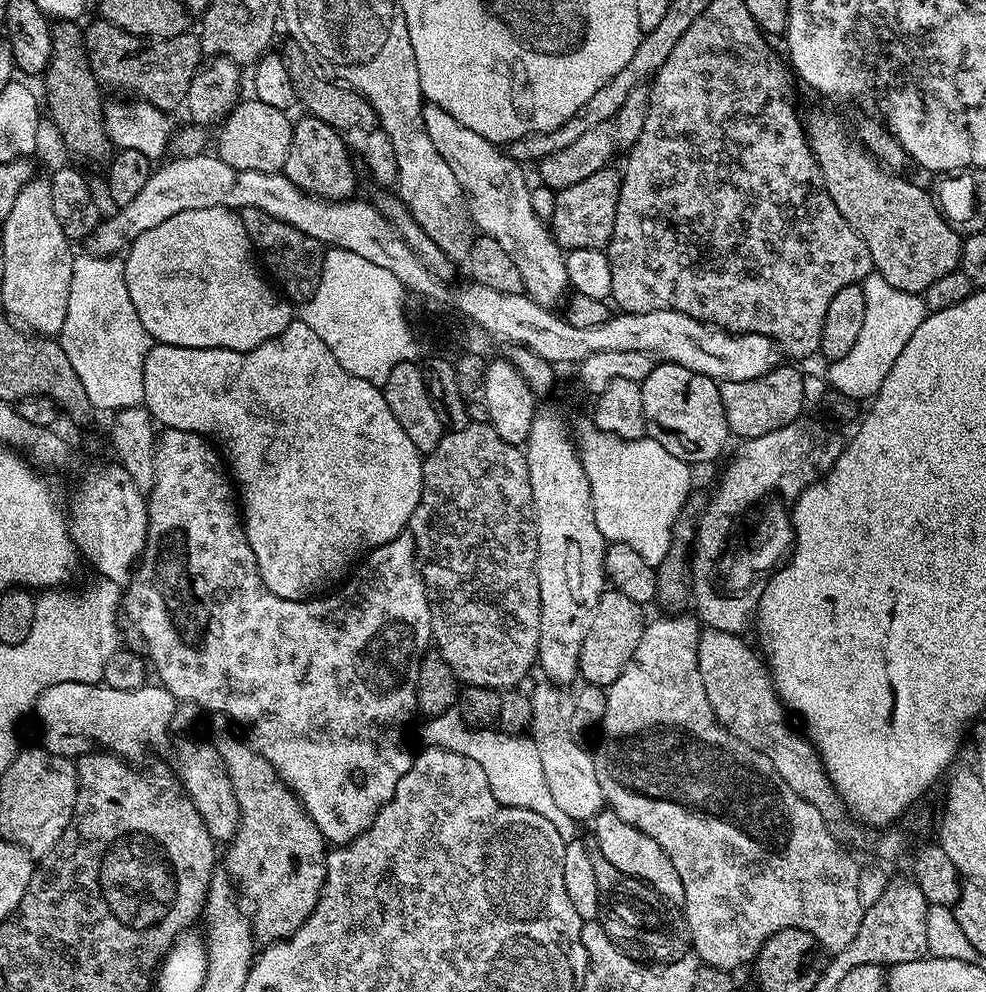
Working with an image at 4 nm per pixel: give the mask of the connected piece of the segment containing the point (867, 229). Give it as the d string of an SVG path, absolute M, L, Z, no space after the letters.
M828 112L806 116L806 131L810 150L820 163L824 188L838 206L838 214L866 242L873 269L890 286L922 294L930 282L959 269L962 237L948 225L929 189L895 176L859 139L853 136L852 140L843 122Z

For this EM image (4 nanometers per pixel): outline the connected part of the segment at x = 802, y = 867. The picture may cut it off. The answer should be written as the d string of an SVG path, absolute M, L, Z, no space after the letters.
M664 614L661 620L645 623L642 639L639 640L630 662L614 678L614 682L607 688L606 714L600 723L598 737L600 741L594 747L594 770L598 770L598 786L602 786L605 805L611 811L622 818L622 822L630 822L642 834L654 838L658 846L674 862L674 870L678 870L678 878L682 878L682 890L684 891L684 902L682 911L688 929L692 935L691 951L700 957L701 965L708 965L720 969L735 970L740 964L740 948L759 949L766 942L768 936L772 936L778 930L797 928L814 934L821 949L825 953L835 954L846 950L850 942L854 942L854 934L858 934L858 926L862 926L862 918L866 905L858 898L858 878L862 871L861 865L856 865L856 860L839 844L841 841L834 835L833 829L818 814L806 798L798 798L786 782L778 778L778 770L770 766L770 758L758 754L746 742L734 738L718 718L710 702L706 698L706 690L702 690L702 674L698 674L698 638L702 631L702 625L695 615L692 614Z

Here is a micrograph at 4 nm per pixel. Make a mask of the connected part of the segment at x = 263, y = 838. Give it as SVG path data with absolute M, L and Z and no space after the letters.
M216 710L212 716L211 744L222 754L222 762L230 774L234 786L234 798L238 798L240 825L232 835L228 848L228 865L226 871L232 877L235 887L252 903L256 913L251 913L252 930L257 941L275 942L292 936L314 910L320 897L320 891L326 878L326 858L329 849L324 835L304 809L304 803L286 786L286 782L276 773L274 766L262 758L247 739L239 740L232 733L233 725L223 712Z

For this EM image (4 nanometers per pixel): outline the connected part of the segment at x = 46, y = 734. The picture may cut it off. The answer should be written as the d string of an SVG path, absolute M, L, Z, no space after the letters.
M58 682L42 690L34 709L34 717L40 723L39 743L50 754L69 758L100 749L125 762L142 759L148 752L148 743L169 731L178 703L164 687L153 684L118 690L103 682Z

